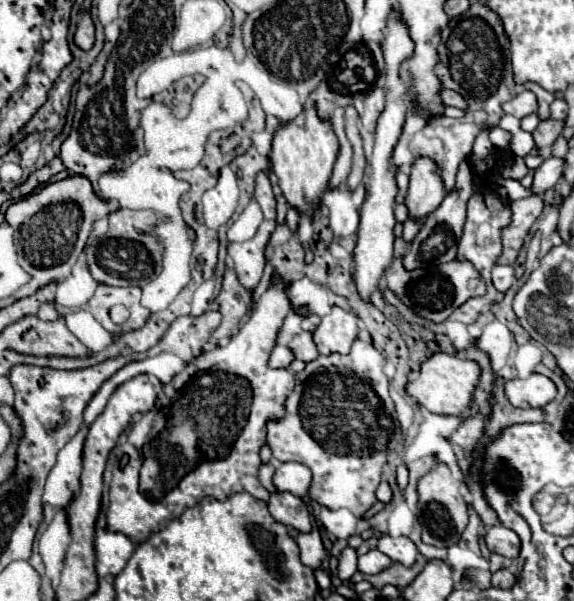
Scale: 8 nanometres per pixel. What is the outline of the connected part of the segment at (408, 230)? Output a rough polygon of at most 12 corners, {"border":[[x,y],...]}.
{"border":[[407,219],[402,238],[410,243],[423,224],[422,220]]}

